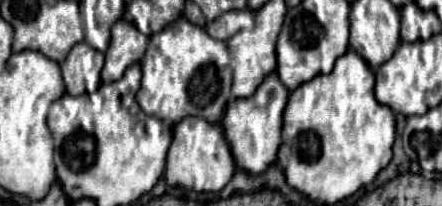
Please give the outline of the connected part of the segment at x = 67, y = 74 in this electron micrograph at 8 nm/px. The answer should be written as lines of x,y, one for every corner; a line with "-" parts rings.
85,42
74,46
66,60
58,64
62,80
64,80
64,94
88,96
88,94
98,94
104,84
116,84
116,82
102,82
101,69
104,68
104,61
105,55

